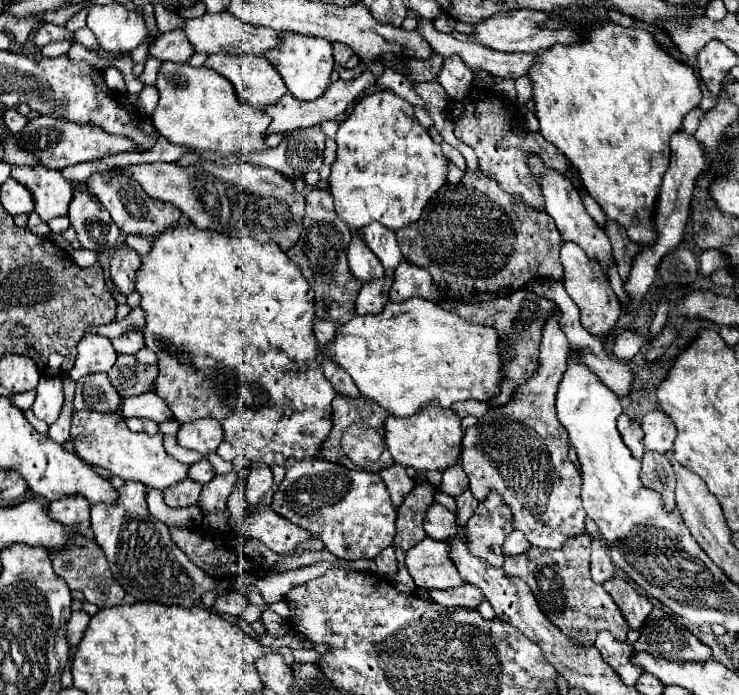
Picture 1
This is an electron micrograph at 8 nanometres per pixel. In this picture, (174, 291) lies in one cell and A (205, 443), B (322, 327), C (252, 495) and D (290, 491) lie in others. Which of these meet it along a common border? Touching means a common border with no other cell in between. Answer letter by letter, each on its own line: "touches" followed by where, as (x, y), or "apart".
A: touches (208, 418)
B: touches (315, 336)
C: touches (260, 462)
D: touches (298, 459)

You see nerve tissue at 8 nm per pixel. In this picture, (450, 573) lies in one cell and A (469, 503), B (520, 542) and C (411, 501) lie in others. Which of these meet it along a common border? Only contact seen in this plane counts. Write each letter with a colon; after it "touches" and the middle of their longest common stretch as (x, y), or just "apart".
A: apart
B: apart
C: touches (415, 544)

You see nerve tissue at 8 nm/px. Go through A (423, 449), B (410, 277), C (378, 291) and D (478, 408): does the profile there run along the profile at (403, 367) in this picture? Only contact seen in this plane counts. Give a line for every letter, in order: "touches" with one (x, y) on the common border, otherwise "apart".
A: touches (419, 410)
B: touches (413, 296)
C: touches (373, 312)
D: touches (467, 400)

